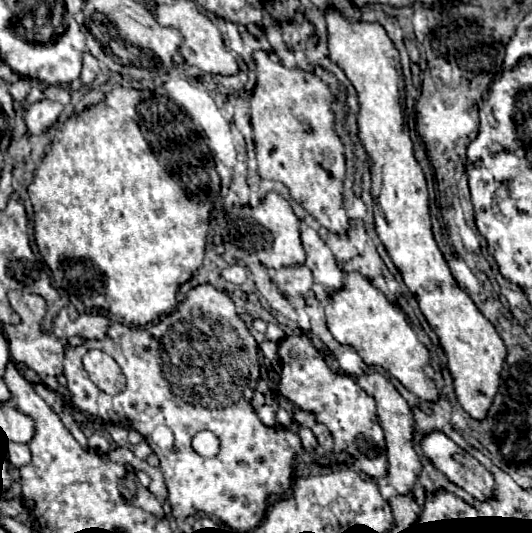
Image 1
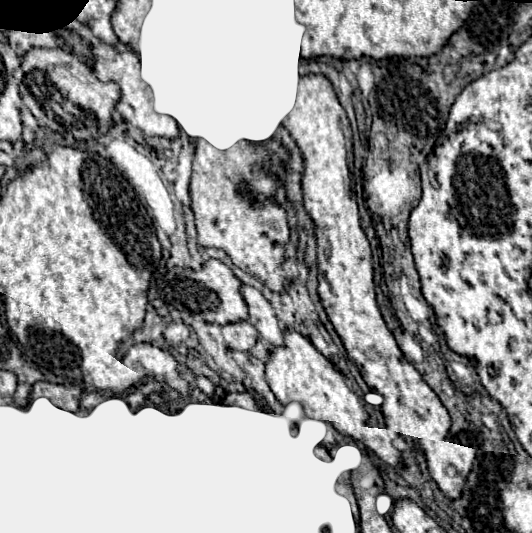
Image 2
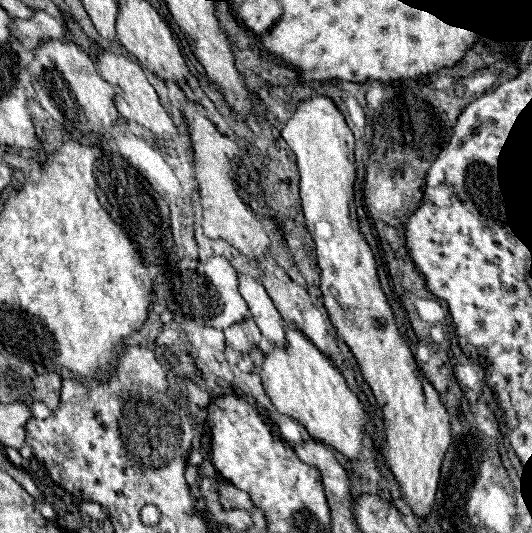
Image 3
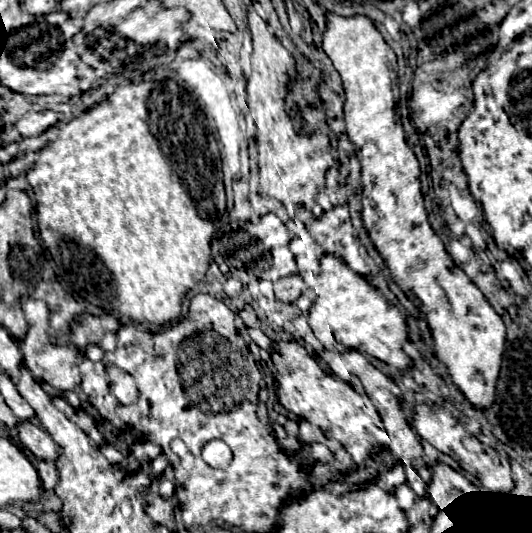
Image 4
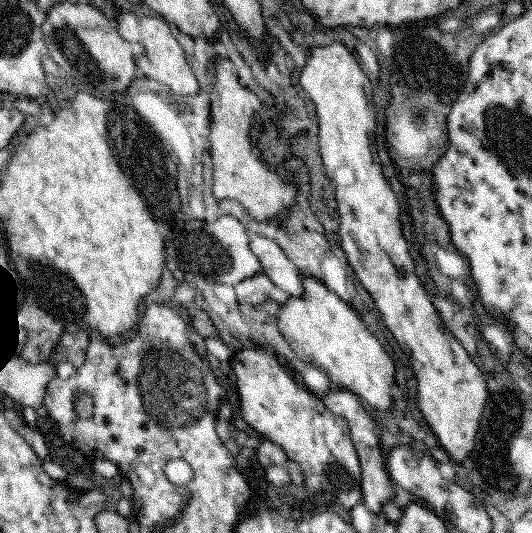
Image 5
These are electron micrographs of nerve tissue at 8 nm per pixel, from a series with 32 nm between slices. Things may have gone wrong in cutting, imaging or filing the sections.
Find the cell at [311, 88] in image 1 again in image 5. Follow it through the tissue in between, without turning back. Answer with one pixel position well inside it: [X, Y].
[237, 175]

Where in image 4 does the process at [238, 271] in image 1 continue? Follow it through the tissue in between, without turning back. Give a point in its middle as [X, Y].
[232, 288]

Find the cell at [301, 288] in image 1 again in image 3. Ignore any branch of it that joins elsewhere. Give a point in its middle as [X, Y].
[242, 335]

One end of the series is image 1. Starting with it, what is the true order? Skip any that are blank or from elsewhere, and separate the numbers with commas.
1, 2, 4, 5, 3

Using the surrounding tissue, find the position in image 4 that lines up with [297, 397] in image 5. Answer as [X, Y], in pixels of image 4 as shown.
[325, 381]

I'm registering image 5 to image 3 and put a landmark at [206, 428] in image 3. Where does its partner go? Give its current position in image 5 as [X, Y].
[230, 382]

